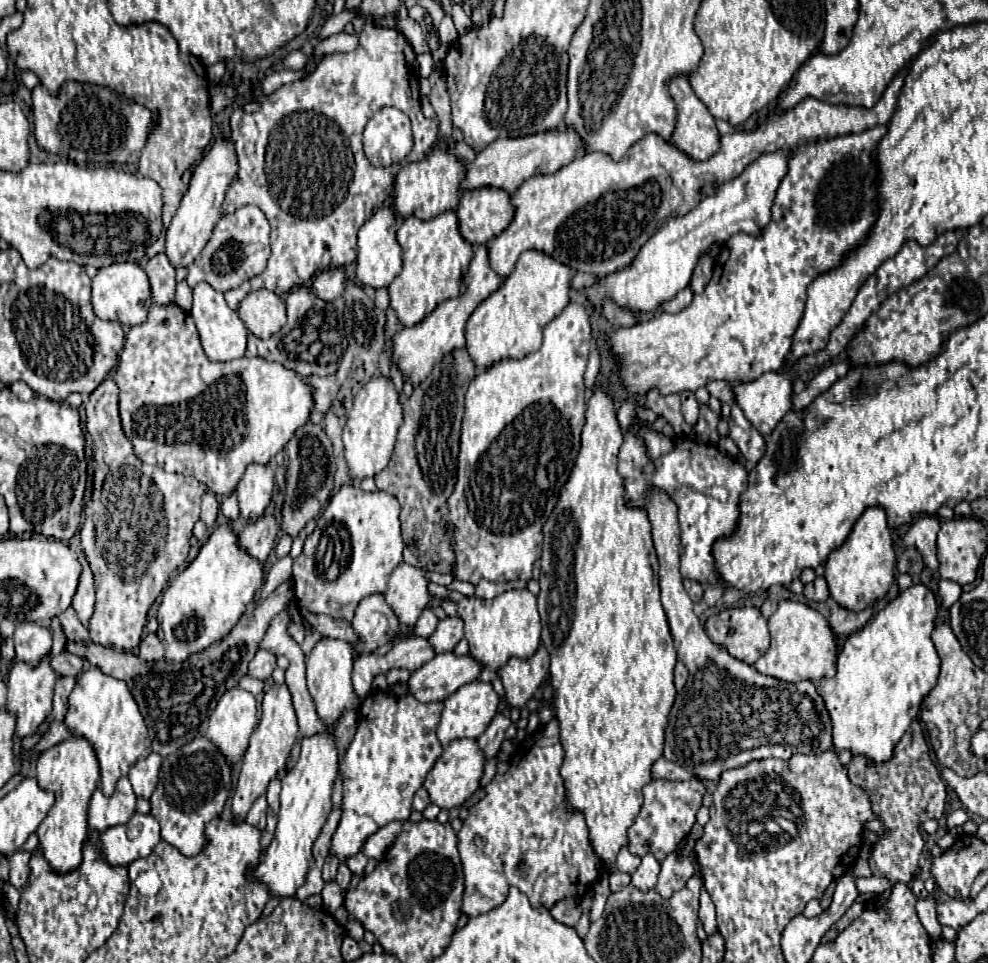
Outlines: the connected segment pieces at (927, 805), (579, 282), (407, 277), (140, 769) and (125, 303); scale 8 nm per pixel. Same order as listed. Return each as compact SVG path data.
M917 720L911 722L903 738L895 748L895 760L891 764L873 764L865 756L853 756L849 763L849 780L871 796L875 814L889 828L887 836L879 836L869 858L875 876L887 876L891 884L909 884L917 874L917 862L923 852L923 838L917 830L919 824L935 818L939 820L945 810L945 782L939 776L937 766L929 758L929 746Z
M577 272L571 280L571 288L579 290L587 286L592 286L597 280L596 276Z
M453 210L425 222L413 216L403 220L397 230L397 242L403 250L403 270L387 288L391 300L389 304L395 310L397 320L405 328L413 328L415 324L423 322L437 308L437 304L459 296L461 278L467 274L473 246L461 238Z
M149 754L147 758L131 766L129 780L137 798L149 798L153 794L159 780L159 766L161 766L161 756L155 754Z
M125 262L125 264L111 264L107 268L99 268L99 272L93 278L93 310L101 320L113 320L113 322L121 322L125 326L135 326L135 324L143 324L143 320L147 320L147 300L149 300L149 308L153 304L151 300L151 290L149 290L149 280L147 274L133 262Z

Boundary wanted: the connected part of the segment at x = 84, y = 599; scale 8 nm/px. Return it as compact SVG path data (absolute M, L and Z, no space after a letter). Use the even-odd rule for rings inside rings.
M81 556L81 564L83 564L83 574L81 574L79 588L77 588L77 594L73 596L71 606L75 608L81 624L87 628L89 620L93 616L93 610L95 610L95 584L93 584L93 576L91 576L91 570L89 570L85 556Z

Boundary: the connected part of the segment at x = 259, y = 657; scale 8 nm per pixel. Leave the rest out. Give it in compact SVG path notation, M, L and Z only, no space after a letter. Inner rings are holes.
M259 650L249 664L249 676L255 680L271 678L273 670L275 670L275 656L271 656L267 650Z

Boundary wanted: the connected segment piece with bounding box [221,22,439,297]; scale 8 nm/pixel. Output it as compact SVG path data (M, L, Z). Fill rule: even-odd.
M371 22L365 24L359 46L347 54L327 54L323 62L317 66L313 74L293 84L281 86L277 92L265 96L259 102L257 112L245 112L243 108L233 110L229 118L229 134L227 140L233 142L237 154L237 178L231 182L221 214L233 214L245 204L255 204L263 210L271 224L271 258L267 268L251 278L243 285L243 297L259 288L267 288L275 294L285 294L293 286L307 286L315 272L325 268L345 268L355 262L357 256L357 230L371 218L371 214L391 198L391 184L397 172L409 164L419 162L425 158L425 152L433 148L437 140L437 120L427 120L419 106L419 74L413 68L417 66L415 52L405 36L397 30L375 26ZM383 106L393 106L403 110L413 126L415 146L409 158L399 164L391 164L387 168L375 168L363 154L363 128L369 118Z

